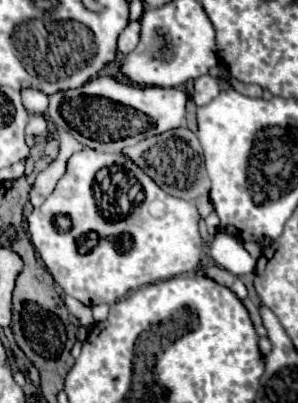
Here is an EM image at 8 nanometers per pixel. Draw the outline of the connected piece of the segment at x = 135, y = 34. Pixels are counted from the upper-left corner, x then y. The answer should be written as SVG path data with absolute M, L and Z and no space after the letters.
M129 22L129 26L119 36L119 52L127 54L131 52L139 42L139 22Z

